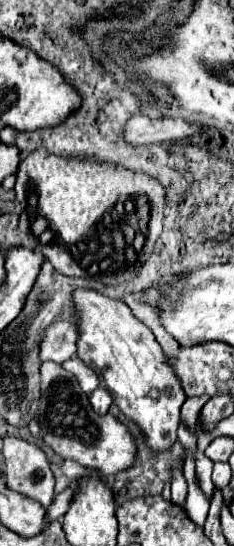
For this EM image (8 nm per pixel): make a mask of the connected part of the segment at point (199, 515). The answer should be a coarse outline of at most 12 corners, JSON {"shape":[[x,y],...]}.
{"shape":[[191,479],[183,509],[197,525],[205,523],[209,499]]}

